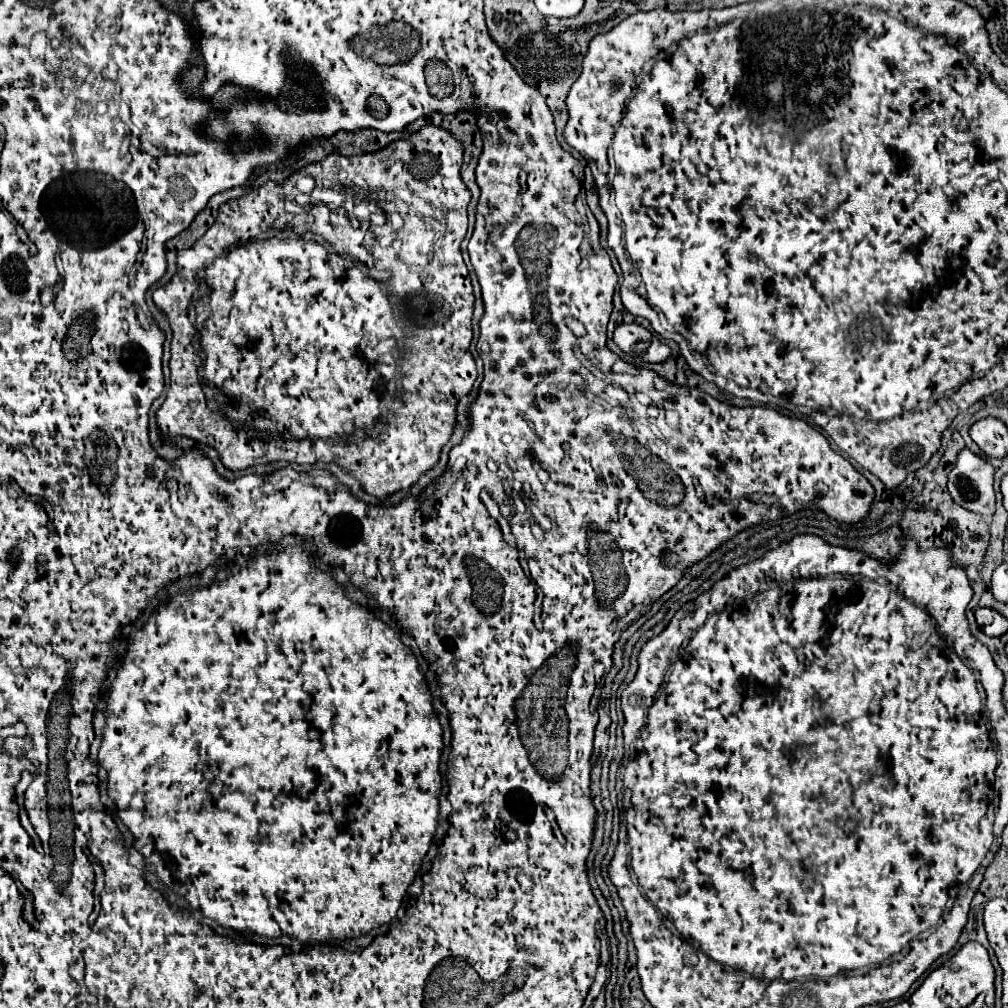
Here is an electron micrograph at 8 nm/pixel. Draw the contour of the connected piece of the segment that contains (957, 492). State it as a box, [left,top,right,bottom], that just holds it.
[947,448,995,518]

